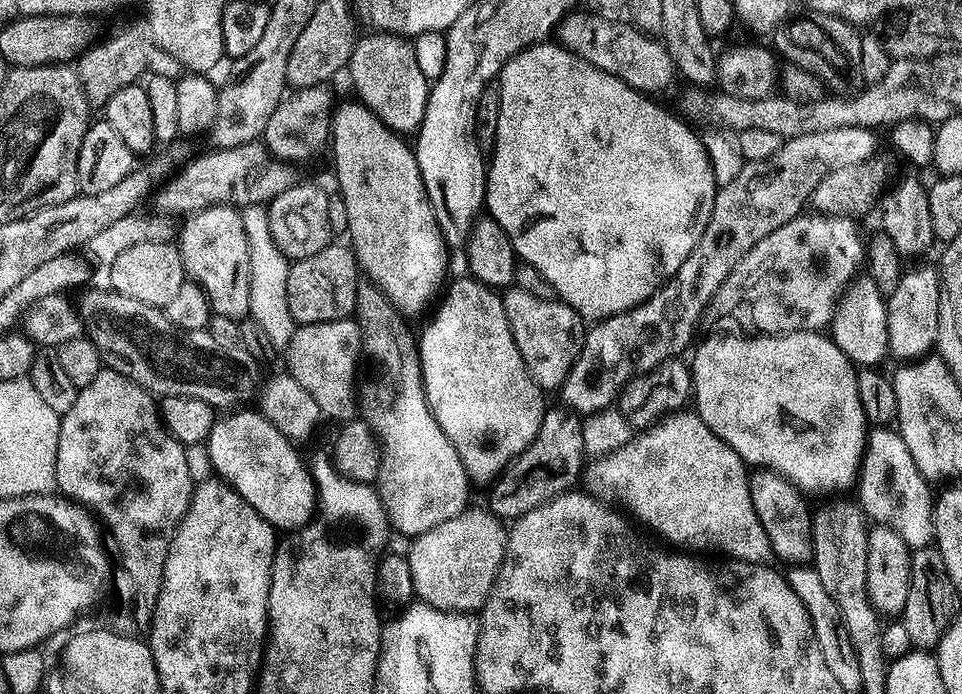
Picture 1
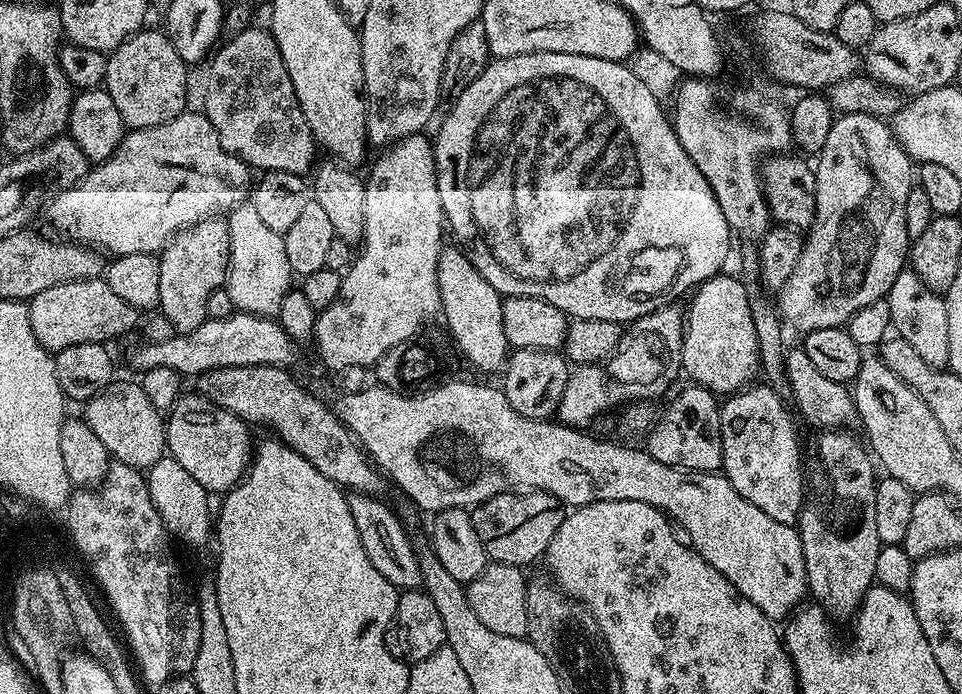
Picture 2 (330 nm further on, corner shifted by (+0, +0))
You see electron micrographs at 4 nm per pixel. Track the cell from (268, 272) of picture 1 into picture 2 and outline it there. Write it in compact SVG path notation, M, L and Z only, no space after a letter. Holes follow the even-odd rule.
M245 202L227 215L230 230L230 262L226 287L233 309L255 316L279 317L282 298L293 287L294 273L286 258L286 242L281 233L262 223L258 210Z

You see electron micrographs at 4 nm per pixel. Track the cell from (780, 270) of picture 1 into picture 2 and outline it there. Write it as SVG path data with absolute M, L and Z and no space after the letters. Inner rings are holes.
M840 114L835 117L830 126L830 135L826 137L826 146L818 154L815 161L816 170L816 221L811 228L807 229L804 249L798 258L798 266L794 266L794 274L786 282L786 286L779 293L778 312L787 323L792 323L794 327L801 328L801 333L807 334L814 330L823 328L838 328L847 325L848 319L862 306L870 306L870 302L878 302L885 299L900 272L905 271L906 261L910 256L910 241L906 234L906 198L910 198L910 190L914 187L914 161L906 154L904 147L896 141L896 136L892 133L891 127L881 117L870 114Z

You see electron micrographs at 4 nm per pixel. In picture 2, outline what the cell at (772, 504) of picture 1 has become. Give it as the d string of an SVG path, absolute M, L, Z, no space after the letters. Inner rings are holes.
M745 386L741 388L739 392L731 393L731 395L729 395L727 399L725 399L723 403L721 403L720 405L720 429L722 430L722 458L724 459L722 465L722 474L730 482L730 486L734 486L734 490L738 490L738 494L742 494L742 498L746 498L746 502L754 502L754 506L758 506L758 510L762 510L762 514L770 514L770 518L774 518L774 522L782 522L783 524L795 525L797 521L799 521L800 511L804 509L804 501L806 499L806 472L804 476L804 464L802 461L800 461L800 440L798 437L796 437L796 424L794 421L792 421L793 413L790 411L790 408L789 408L790 413L788 413L788 408L786 405L784 405L786 404L785 397L777 394L772 389L772 387L769 386L762 386L762 388L751 388L751 387L752 386Z

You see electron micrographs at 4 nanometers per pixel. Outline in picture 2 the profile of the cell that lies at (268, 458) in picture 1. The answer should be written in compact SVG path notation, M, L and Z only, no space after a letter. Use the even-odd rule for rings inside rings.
M181 395L175 406L167 413L166 431L168 433L167 451L178 462L178 466L185 468L196 481L202 482L202 486L210 494L229 492L243 478L252 462L254 439L252 440L251 434L248 433L249 425L230 410L218 407L216 403L202 395Z

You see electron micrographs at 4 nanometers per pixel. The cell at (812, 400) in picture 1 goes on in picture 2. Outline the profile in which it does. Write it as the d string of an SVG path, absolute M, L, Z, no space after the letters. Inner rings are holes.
M724 275L710 277L691 293L692 305L686 308L682 342L682 368L686 376L688 372L687 379L717 394L739 392L752 375L757 375L760 363L745 281Z

